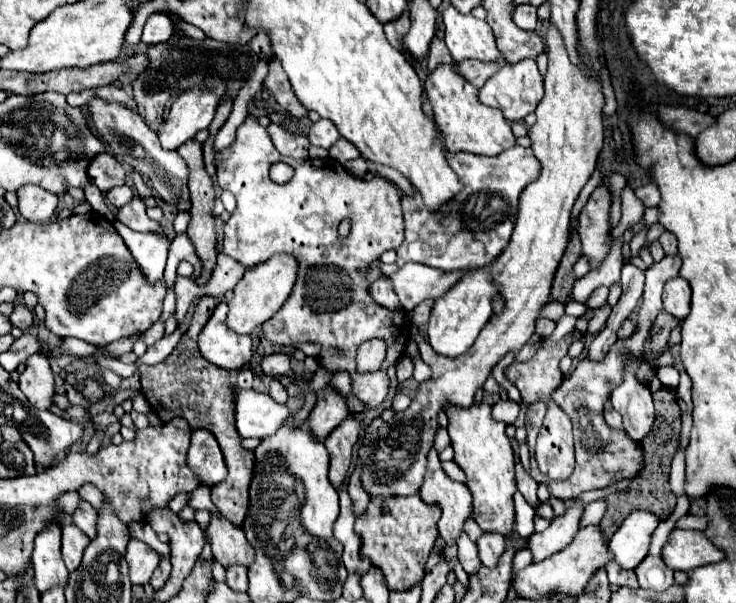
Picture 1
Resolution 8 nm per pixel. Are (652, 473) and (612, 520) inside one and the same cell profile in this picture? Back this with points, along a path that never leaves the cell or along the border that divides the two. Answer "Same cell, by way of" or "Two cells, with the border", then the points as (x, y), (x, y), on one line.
Same cell, by way of (638, 501)

